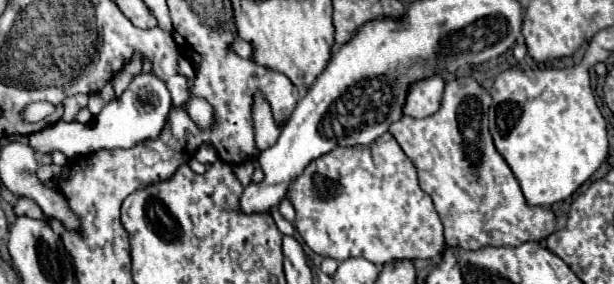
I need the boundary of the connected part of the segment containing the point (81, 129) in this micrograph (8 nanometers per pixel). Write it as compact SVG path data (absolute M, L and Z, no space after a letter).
M139 73L121 97L109 101L101 109L101 113L93 117L93 123L89 125L79 121L67 123L59 119L57 123L45 127L43 131L27 135L27 145L41 155L61 151L67 159L91 155L101 149L129 149L135 143L153 139L161 133L169 115L169 107L171 107L171 93L165 87L165 83L161 83L161 79L157 79L153 73Z

